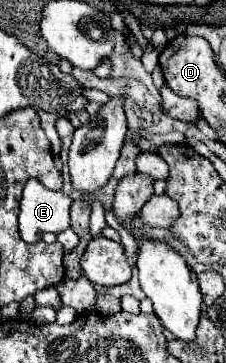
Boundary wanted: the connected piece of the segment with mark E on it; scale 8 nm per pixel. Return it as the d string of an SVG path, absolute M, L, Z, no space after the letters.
M29 179L23 187L19 209L19 233L23 241L35 243L43 233L61 233L69 223L73 199L61 191L43 187L37 179Z

